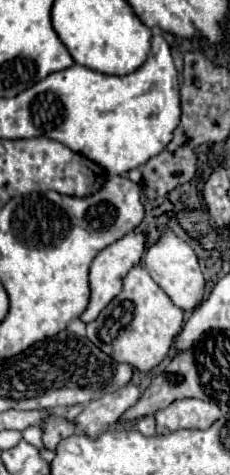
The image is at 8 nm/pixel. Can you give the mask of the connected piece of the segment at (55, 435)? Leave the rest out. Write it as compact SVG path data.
M57 413L57 415L49 417L49 419L45 419L43 431L45 431L45 433L43 433L43 443L45 443L45 447L47 447L49 451L55 451L61 439L73 435L73 423L67 423L67 421L63 419L63 415Z

